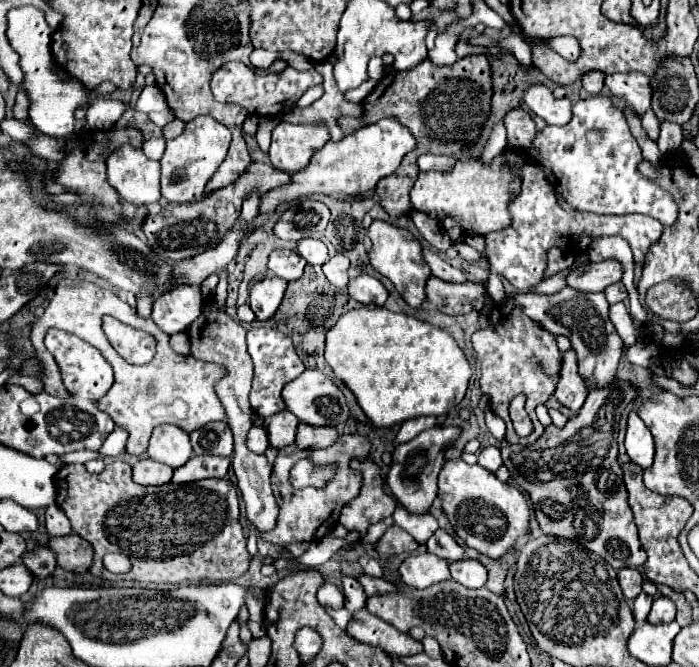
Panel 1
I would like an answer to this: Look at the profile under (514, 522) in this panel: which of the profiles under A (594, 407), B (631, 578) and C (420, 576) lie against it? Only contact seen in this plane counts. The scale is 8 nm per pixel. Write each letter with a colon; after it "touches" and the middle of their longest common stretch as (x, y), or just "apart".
A: touches (514, 485)
B: apart
C: apart

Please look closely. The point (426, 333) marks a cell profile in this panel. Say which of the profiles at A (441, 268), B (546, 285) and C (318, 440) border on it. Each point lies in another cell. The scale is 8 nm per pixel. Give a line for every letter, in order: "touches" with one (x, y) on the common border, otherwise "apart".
A: apart
B: apart
C: apart

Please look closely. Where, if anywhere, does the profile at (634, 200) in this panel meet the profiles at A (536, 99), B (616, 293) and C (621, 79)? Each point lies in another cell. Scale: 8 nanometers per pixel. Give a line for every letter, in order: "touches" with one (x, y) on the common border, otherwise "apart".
A: touches (567, 122)
B: apart
C: touches (611, 97)

